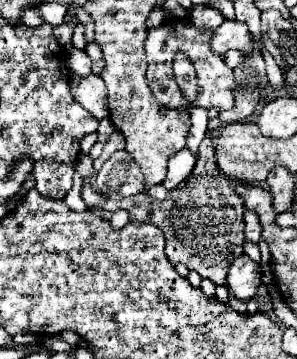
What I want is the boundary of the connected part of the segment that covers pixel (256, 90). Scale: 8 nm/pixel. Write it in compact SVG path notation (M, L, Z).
M260 50L246 54L244 64L234 68L234 72L236 72L236 82L238 82L236 104L232 110L218 114L218 118L224 124L246 120L256 110L256 104L268 84L268 76L266 76L266 68L264 68L264 60L262 60Z

